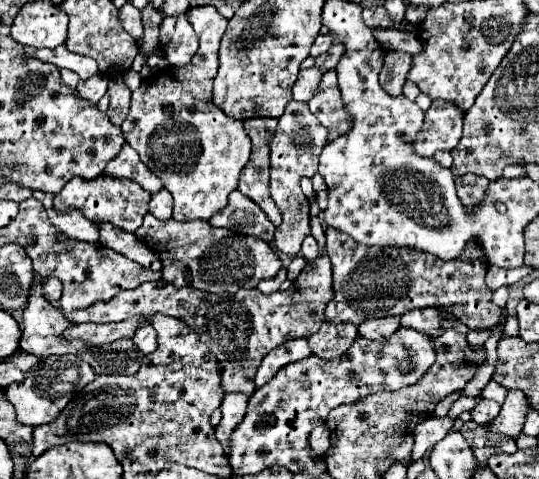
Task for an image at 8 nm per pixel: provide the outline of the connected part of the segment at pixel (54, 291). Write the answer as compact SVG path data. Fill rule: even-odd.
M47 278L47 280L43 280L43 296L45 296L51 304L59 302L61 290L63 290L63 286L61 286L61 282L59 282L57 278Z

